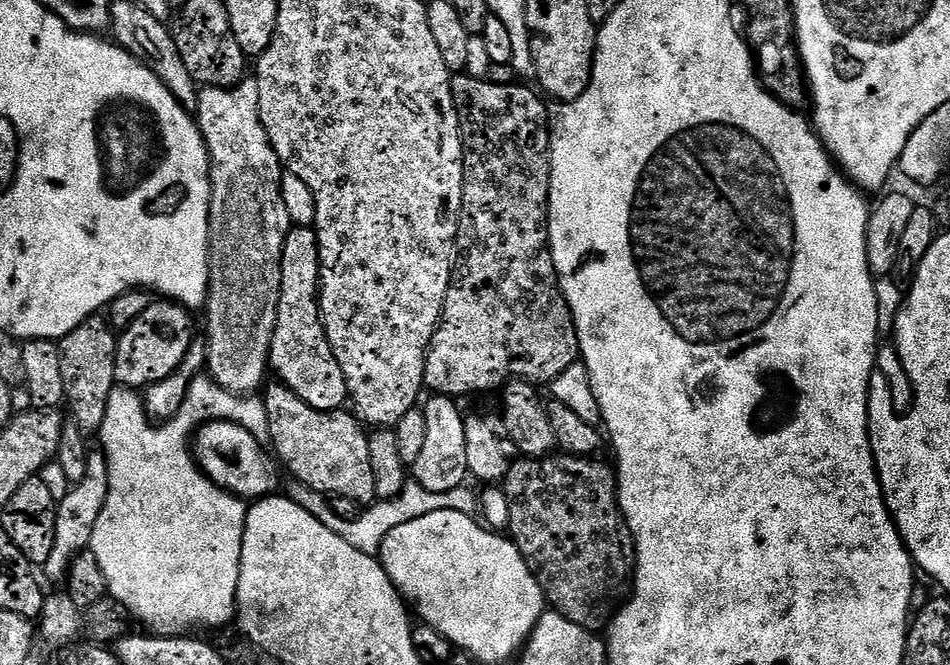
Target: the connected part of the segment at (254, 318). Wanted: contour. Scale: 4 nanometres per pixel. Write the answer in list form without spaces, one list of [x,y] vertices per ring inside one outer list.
[[[241,82],[235,86],[204,86],[198,92],[198,120],[202,125],[204,141],[208,144],[208,155],[212,158],[212,209],[210,210],[210,222],[213,229],[220,236],[220,260],[224,263],[224,269],[220,272],[220,280],[213,279],[206,297],[206,313],[208,312],[208,368],[213,380],[224,385],[225,388],[237,394],[252,394],[260,383],[263,385],[264,371],[270,368],[268,351],[272,345],[272,335],[276,325],[276,307],[280,301],[280,283],[282,282],[282,250],[289,232],[294,227],[294,221],[290,213],[290,205],[284,200],[282,191],[282,165],[278,154],[272,149],[270,138],[266,134],[264,124],[260,121],[260,95],[255,83]]]

